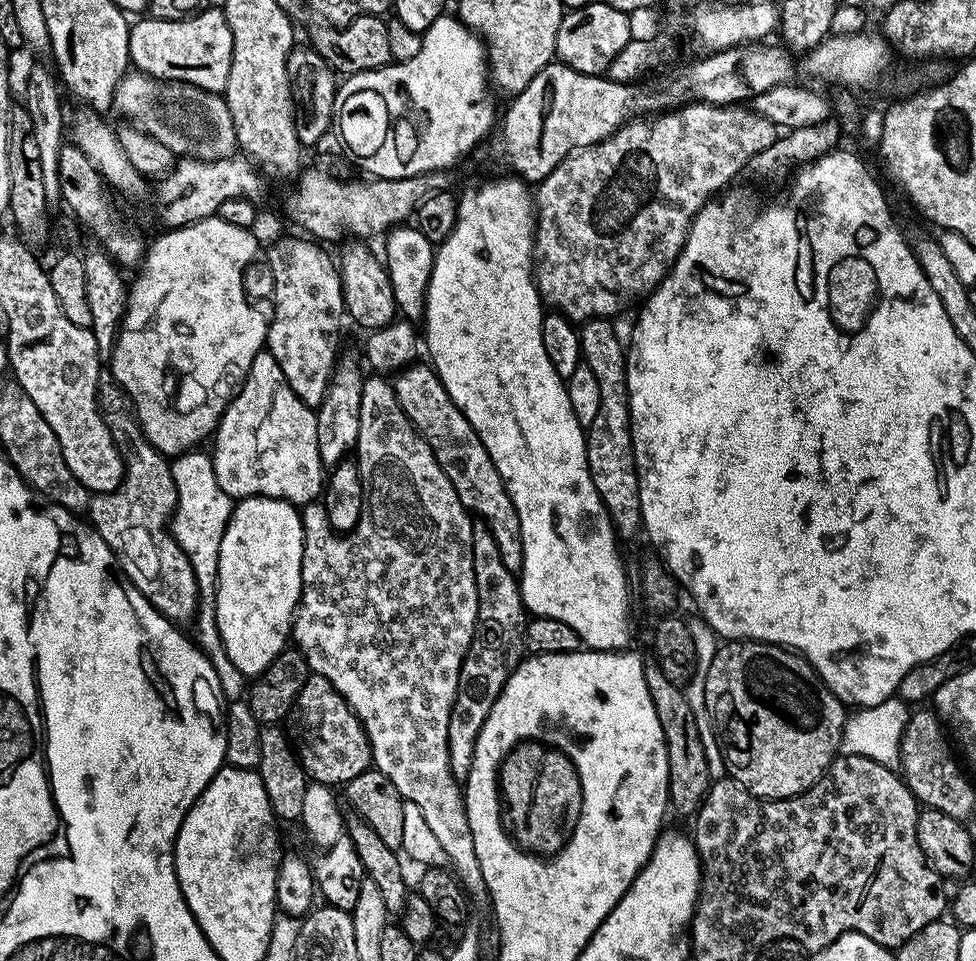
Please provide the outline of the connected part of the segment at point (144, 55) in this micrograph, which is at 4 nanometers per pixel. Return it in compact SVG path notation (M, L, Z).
M205 7L185 20L145 18L128 29L128 58L131 67L159 80L177 80L207 92L223 93L230 78L232 35L223 11Z

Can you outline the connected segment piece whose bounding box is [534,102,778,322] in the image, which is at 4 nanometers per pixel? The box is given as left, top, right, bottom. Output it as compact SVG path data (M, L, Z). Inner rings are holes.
M689 102L675 110L665 110L651 118L632 118L621 126L612 136L607 136L600 144L582 148L563 160L544 180L539 181L534 192L536 209L536 247L534 249L534 275L536 290L541 301L549 309L561 312L573 322L585 322L596 317L616 318L616 315L631 302L635 296L643 297L664 279L680 252L688 232L692 229L692 219L704 209L705 204L717 194L723 193L728 184L743 168L749 167L752 157L766 150L778 139L778 129L762 114L752 111L751 107L738 104L706 104Z

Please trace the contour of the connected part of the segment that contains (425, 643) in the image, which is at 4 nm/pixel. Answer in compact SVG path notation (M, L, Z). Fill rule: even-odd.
M372 374L367 377L362 386L362 410L360 411L360 425L358 426L358 442L354 449L354 459L360 465L362 490L364 491L364 505L362 518L358 522L355 532L338 534L328 527L328 521L318 518L315 507L308 506L303 509L304 522L304 549L302 550L302 590L300 591L300 605L296 607L296 618L292 621L291 639L295 647L306 658L309 669L315 675L326 678L342 694L342 698L356 711L356 716L368 735L372 747L372 763L375 771L386 774L394 786L404 796L405 801L414 803L422 812L431 833L438 838L439 845L446 850L446 858L451 871L466 885L473 905L489 903L488 890L484 886L482 870L478 866L478 858L474 854L474 834L470 830L470 822L466 818L464 809L464 794L457 777L452 775L450 766L450 750L448 749L448 731L450 730L450 714L456 701L458 678L462 670L462 662L470 650L470 642L474 638L476 619L478 618L478 590L474 578L472 565L472 530L473 517L467 508L462 506L450 478L438 466L430 446L420 437L416 427L406 418L400 409L396 397L396 389L388 384L383 375Z

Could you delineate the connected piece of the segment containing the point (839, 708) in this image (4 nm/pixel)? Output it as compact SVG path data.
M730 640L717 647L710 666L703 669L702 675L706 710L731 779L762 800L789 800L821 780L840 752L846 705L826 687L824 679L803 656L778 644Z

